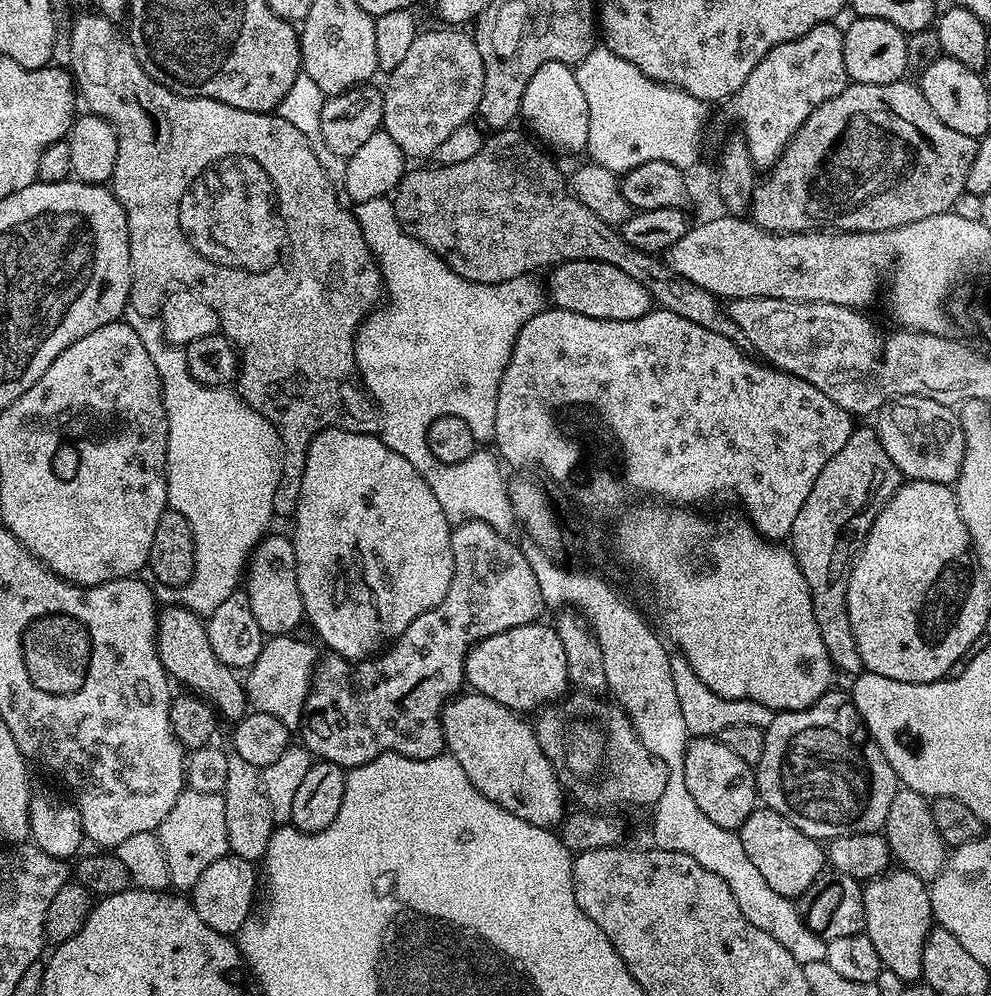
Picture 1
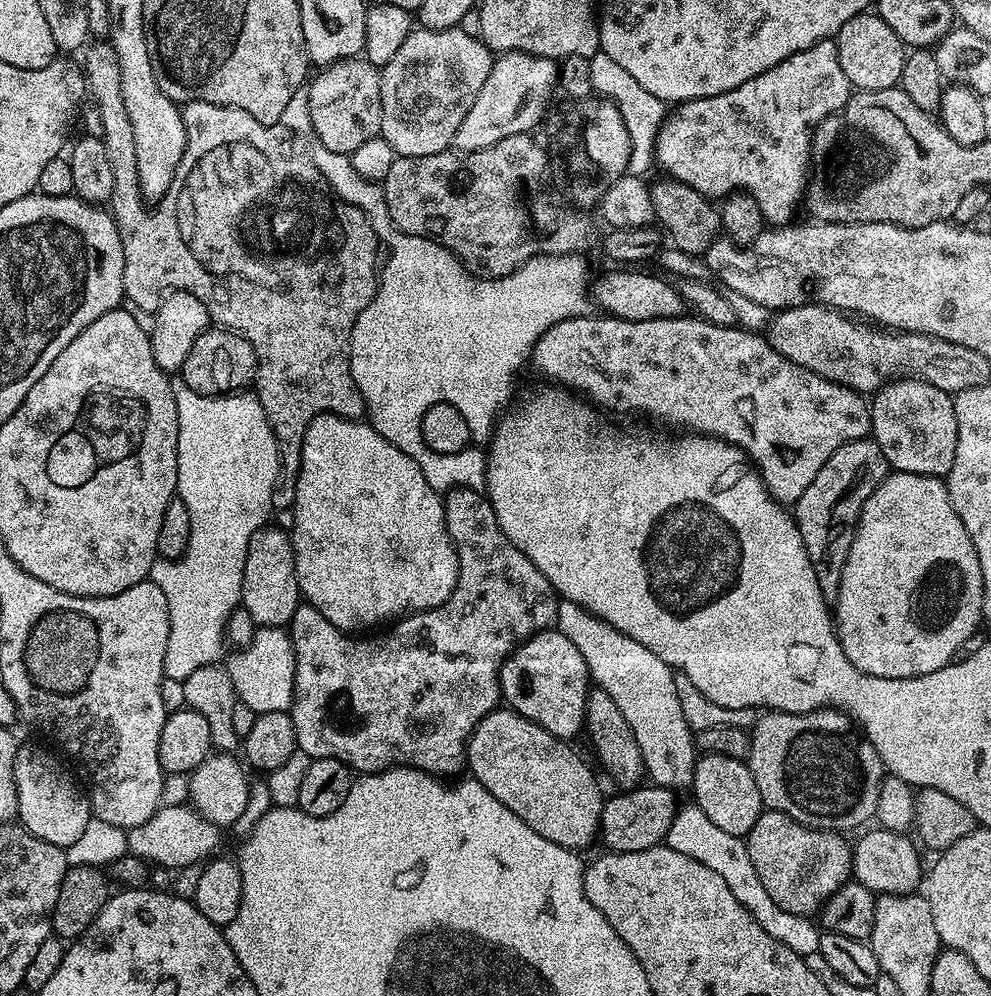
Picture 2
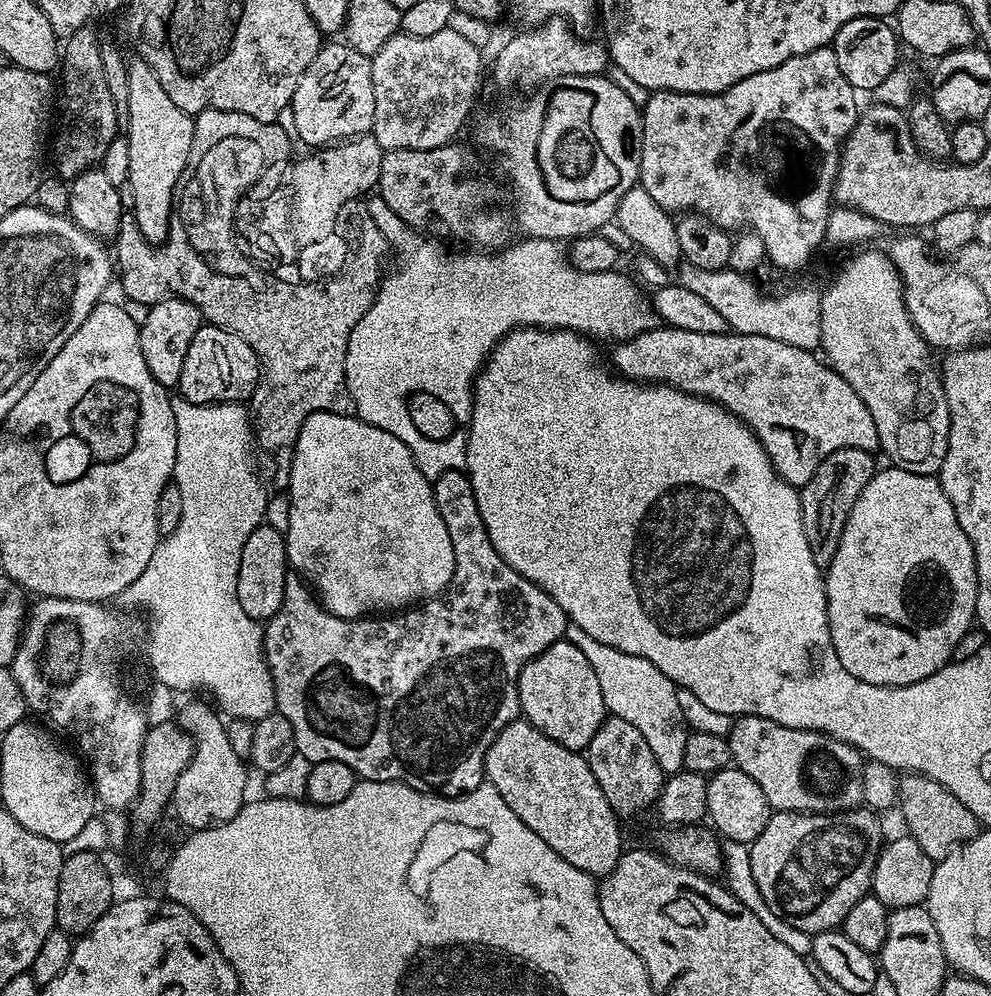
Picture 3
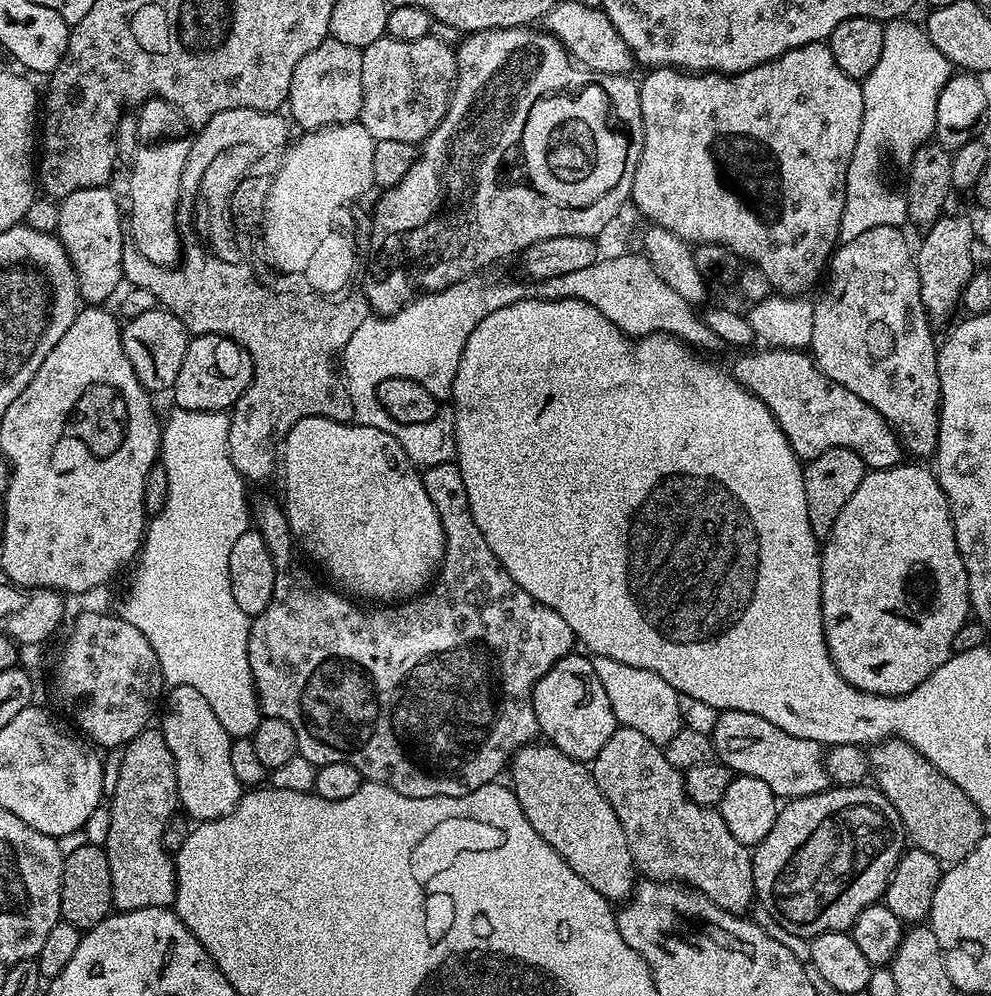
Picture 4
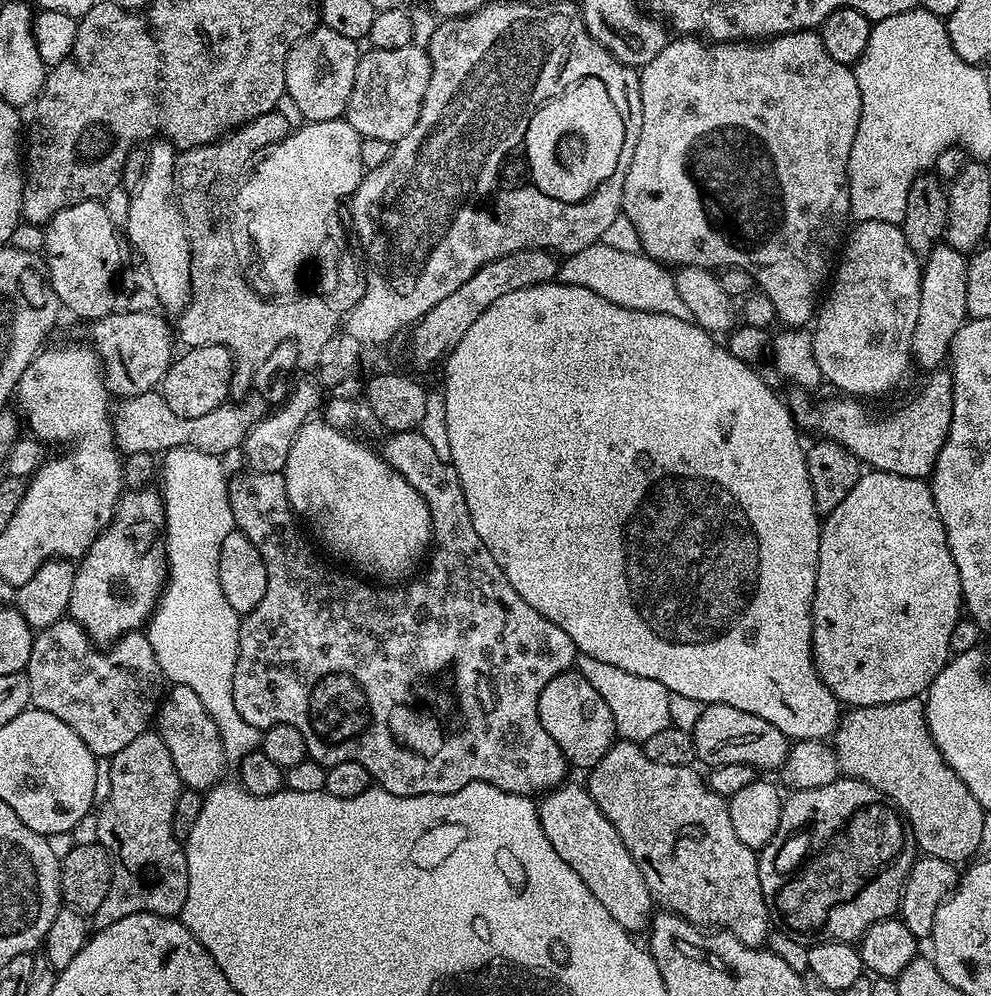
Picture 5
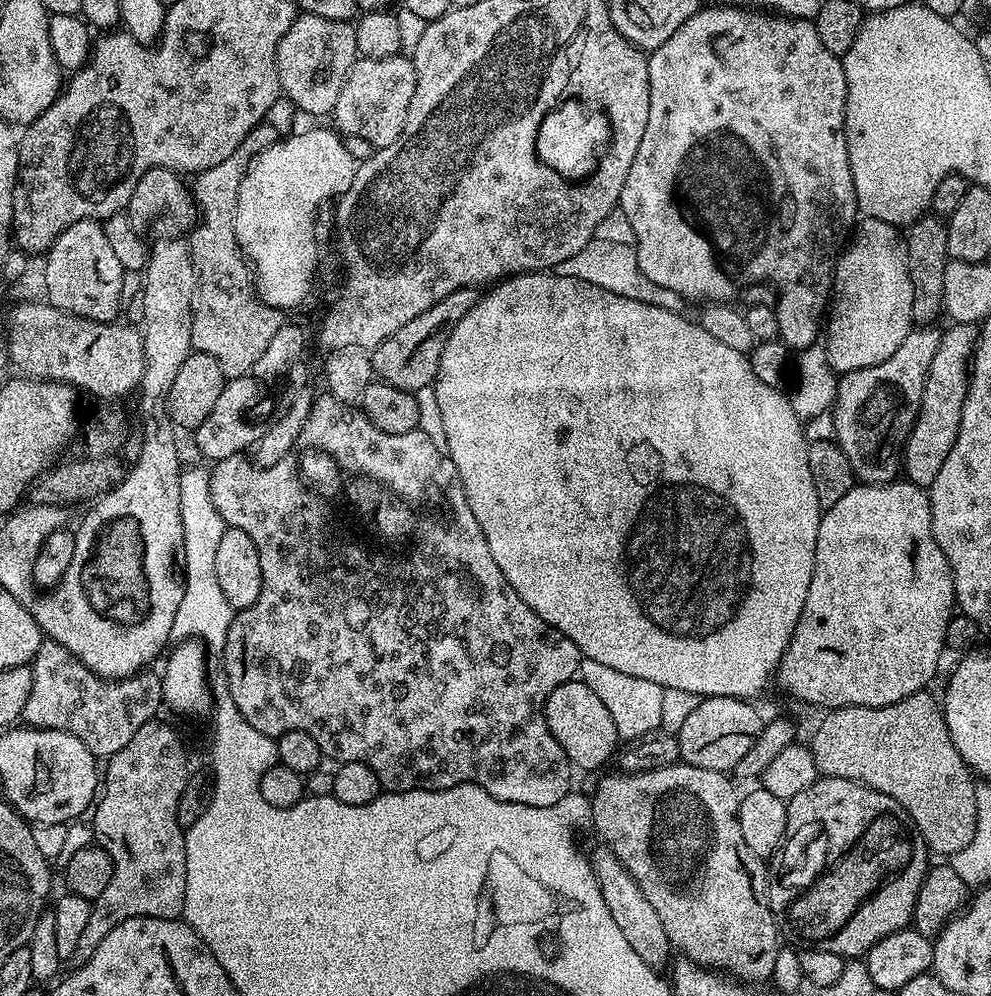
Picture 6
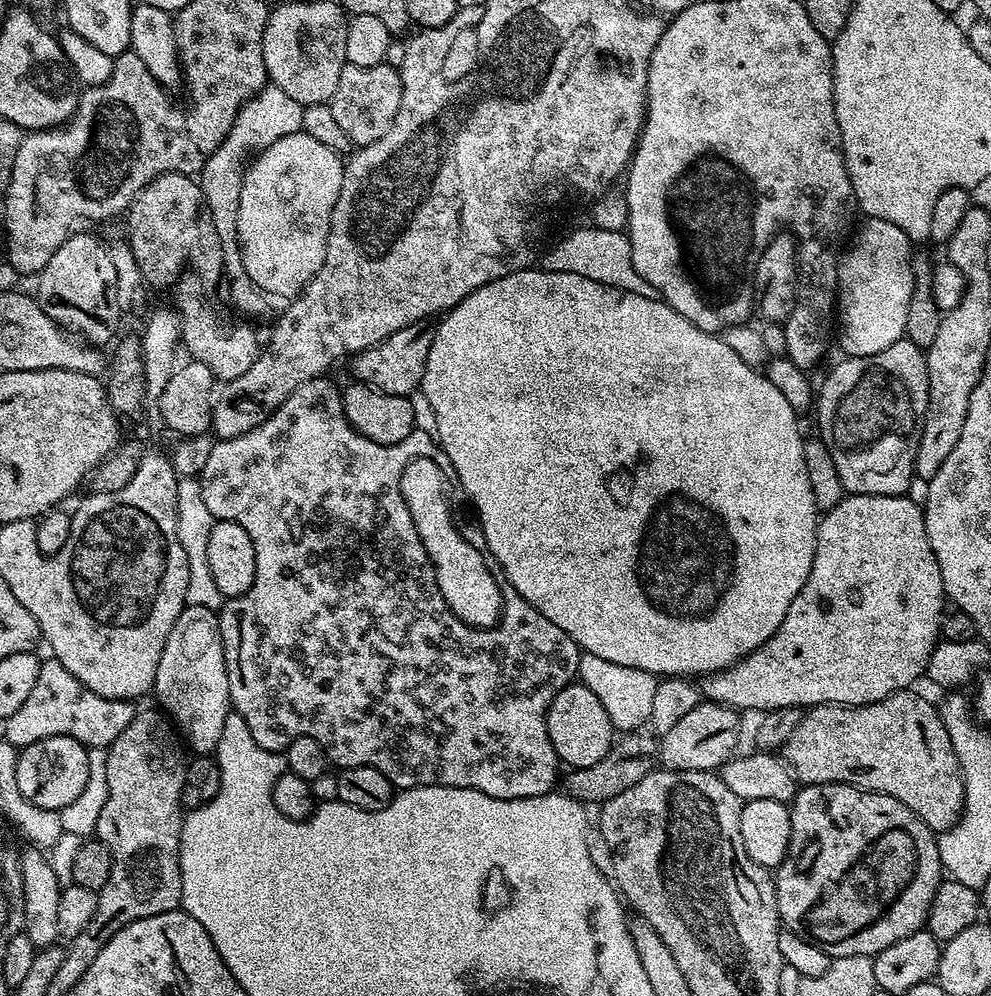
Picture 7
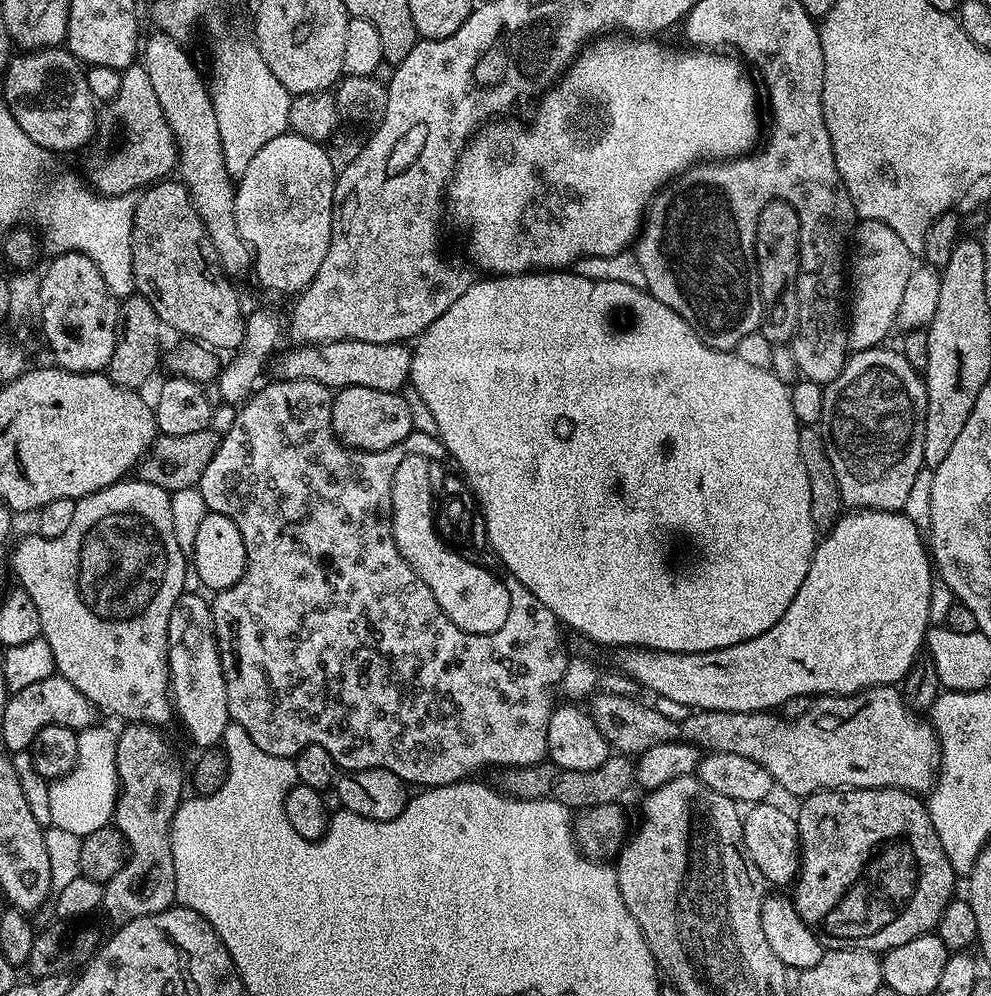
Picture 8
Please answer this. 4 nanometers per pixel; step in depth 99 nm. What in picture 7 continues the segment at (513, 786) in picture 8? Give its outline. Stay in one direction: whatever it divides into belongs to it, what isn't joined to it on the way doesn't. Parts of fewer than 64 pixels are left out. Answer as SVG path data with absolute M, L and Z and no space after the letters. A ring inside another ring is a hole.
M644 730L630 732L621 735L613 743L602 762L594 762L594 766L571 769L565 780L563 777L562 788L567 795L576 800L599 806L604 801L614 798L614 794L622 794L622 790L630 790L630 786L642 782L642 778L646 778L646 774L650 774L657 767L659 758L660 742L655 735Z

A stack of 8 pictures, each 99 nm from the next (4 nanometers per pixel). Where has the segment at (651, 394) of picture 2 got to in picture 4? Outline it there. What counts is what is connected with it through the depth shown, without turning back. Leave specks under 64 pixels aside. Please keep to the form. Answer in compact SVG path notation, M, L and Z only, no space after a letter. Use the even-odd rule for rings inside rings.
M769 348L753 356L740 356L730 368L731 375L743 388L755 394L772 414L782 434L790 442L794 454L807 462L831 448L854 450L872 470L893 468L902 460L900 437L874 406L862 402L858 394L850 394L846 386L838 386L816 366L807 351L794 348Z

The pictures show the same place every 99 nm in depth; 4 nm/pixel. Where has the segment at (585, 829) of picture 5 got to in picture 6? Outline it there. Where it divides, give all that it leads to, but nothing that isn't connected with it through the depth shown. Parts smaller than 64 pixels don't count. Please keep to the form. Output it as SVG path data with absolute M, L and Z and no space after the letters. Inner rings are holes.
M607 846L599 847L590 852L592 873L596 876L598 886L602 890L602 898L611 916L614 917L618 930L622 930L626 942L630 942L634 954L638 954L642 962L646 962L654 969L663 969L663 964L669 963L668 955L673 955L674 949L672 943L666 938L666 929L662 927L658 913L654 910L654 906L650 906L646 894L642 894L642 886L634 882L630 870L626 870L626 866L618 862L616 855Z

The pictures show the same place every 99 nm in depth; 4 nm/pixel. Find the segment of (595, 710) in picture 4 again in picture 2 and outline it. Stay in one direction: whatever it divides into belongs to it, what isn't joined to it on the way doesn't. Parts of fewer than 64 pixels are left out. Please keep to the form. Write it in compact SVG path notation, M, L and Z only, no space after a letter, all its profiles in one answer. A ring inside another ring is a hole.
M555 630L536 632L523 640L500 666L503 703L561 742L571 741L571 736L578 735L585 727L589 691L588 667L582 654L578 654L578 646L566 634Z

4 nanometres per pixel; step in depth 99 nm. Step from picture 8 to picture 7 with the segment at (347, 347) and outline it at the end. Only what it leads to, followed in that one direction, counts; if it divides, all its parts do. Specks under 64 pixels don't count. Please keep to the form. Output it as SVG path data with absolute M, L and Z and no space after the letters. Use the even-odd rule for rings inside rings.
M431 319L419 320L410 326L402 326L390 338L355 353L351 357L352 372L357 381L386 394L411 397L420 388L426 374L426 357L430 354L430 342L434 342L436 324Z

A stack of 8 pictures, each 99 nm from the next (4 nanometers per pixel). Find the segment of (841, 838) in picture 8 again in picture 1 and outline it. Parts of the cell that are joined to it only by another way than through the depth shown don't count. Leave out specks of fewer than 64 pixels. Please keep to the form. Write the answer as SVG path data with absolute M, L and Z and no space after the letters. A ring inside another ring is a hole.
M757 806L738 831L746 855L761 872L770 890L789 898L803 897L821 879L823 872L820 871L826 868L825 849L811 836L802 834L793 824L786 822L786 818L782 818L782 814L774 809Z

